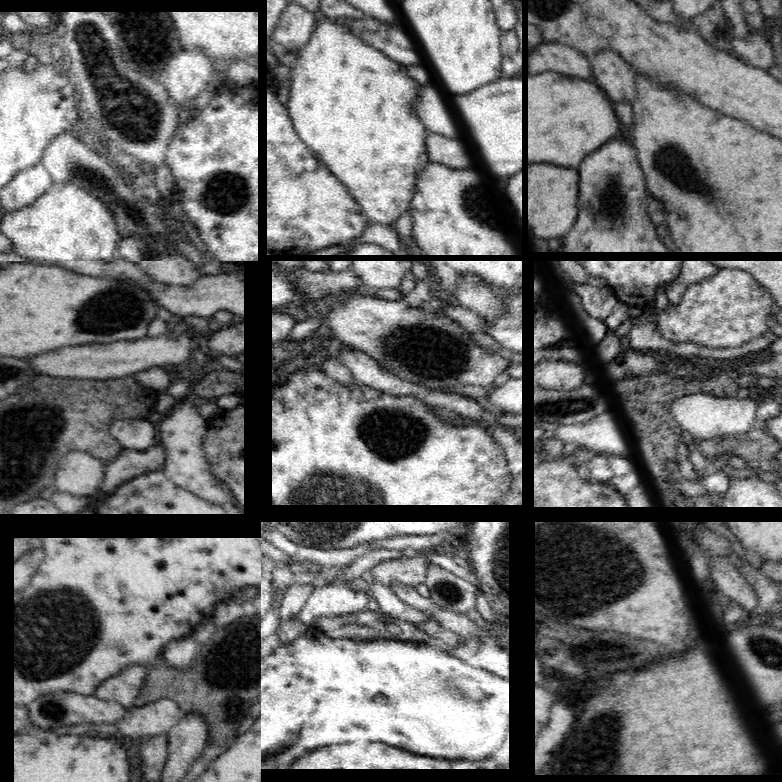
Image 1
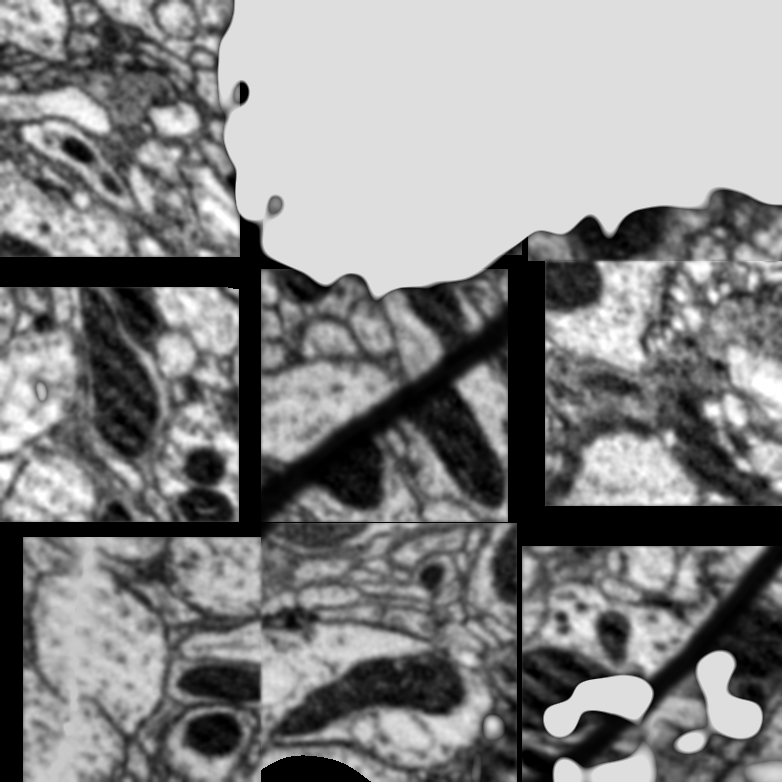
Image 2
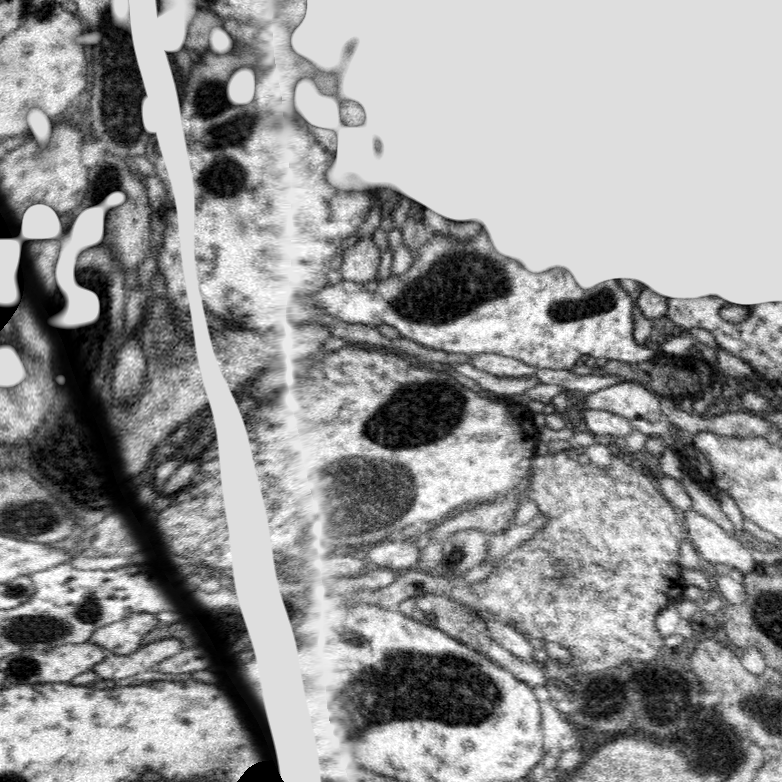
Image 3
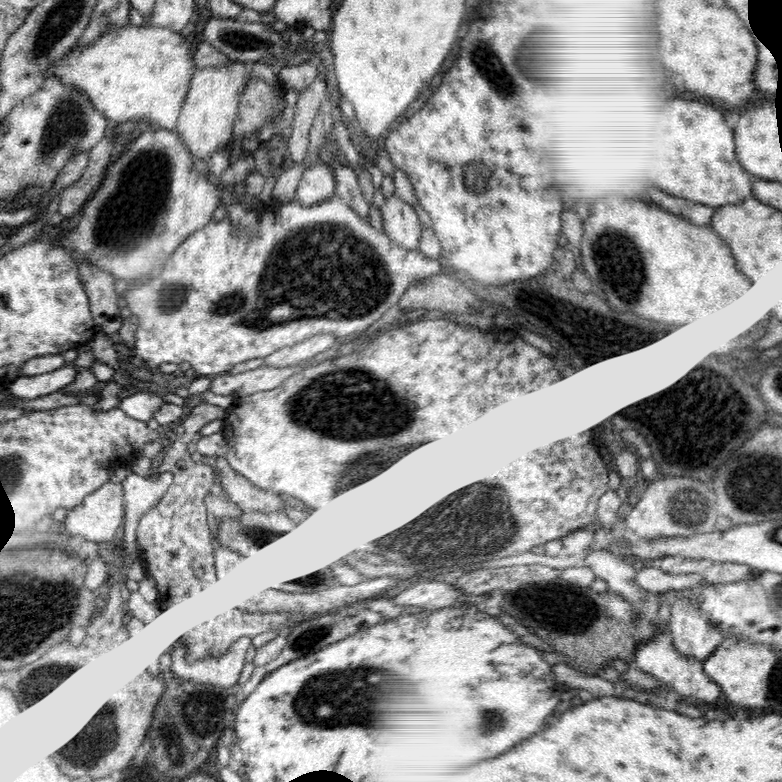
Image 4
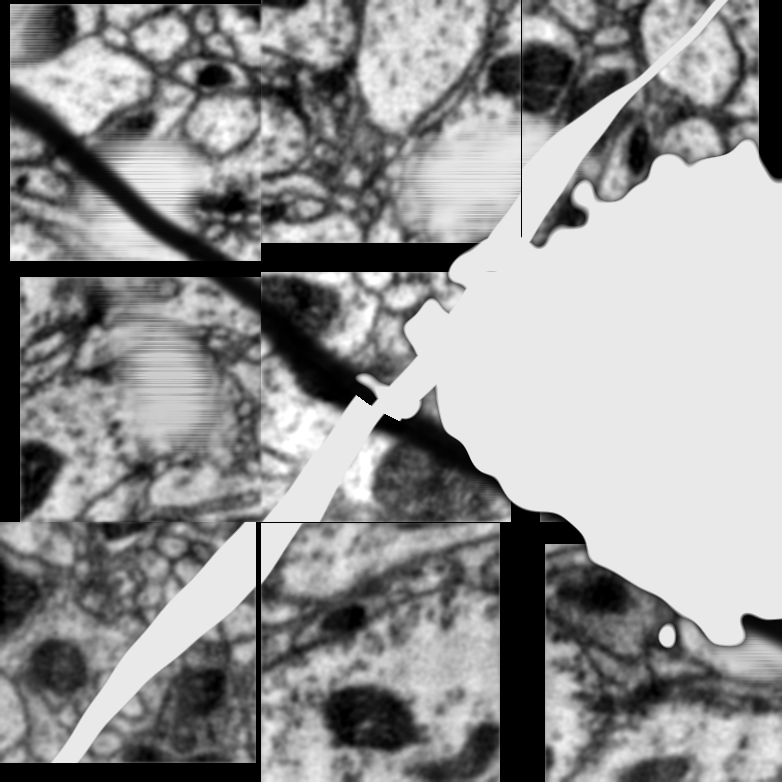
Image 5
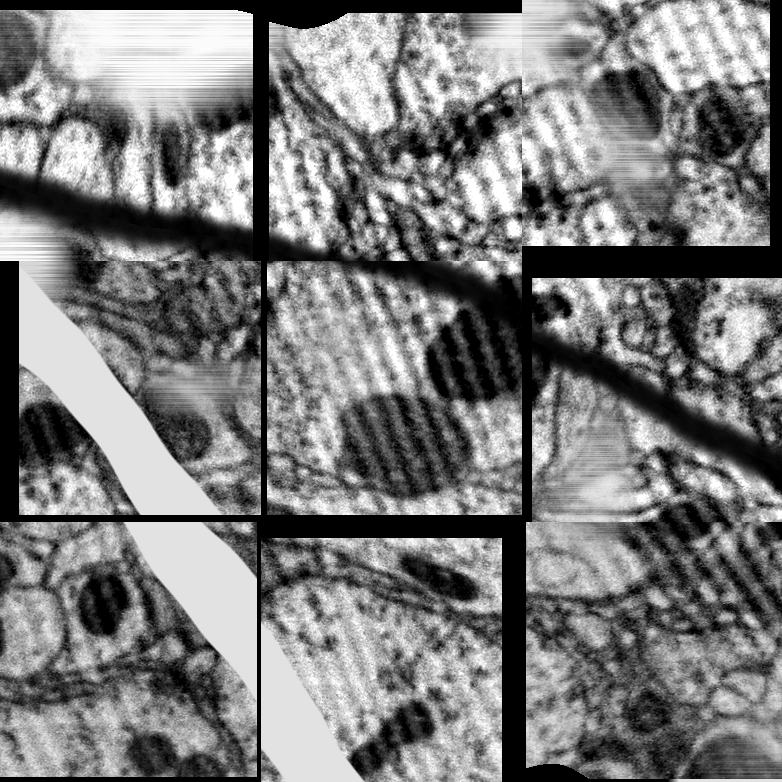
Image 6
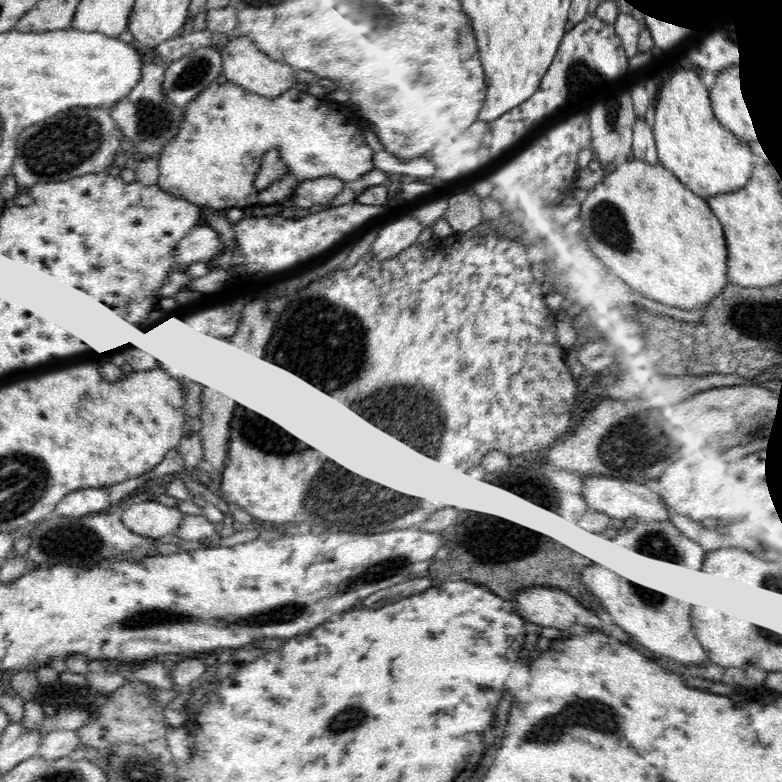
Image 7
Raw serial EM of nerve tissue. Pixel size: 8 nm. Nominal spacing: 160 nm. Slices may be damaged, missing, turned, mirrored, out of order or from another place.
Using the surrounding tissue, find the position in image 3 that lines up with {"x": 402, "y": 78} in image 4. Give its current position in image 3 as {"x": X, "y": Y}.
{"x": 348, "y": 106}

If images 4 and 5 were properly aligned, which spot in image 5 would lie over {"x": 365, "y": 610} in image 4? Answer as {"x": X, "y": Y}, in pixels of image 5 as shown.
{"x": 369, "y": 601}

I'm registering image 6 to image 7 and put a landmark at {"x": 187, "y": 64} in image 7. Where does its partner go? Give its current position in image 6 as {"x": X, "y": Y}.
{"x": 597, "y": 35}

